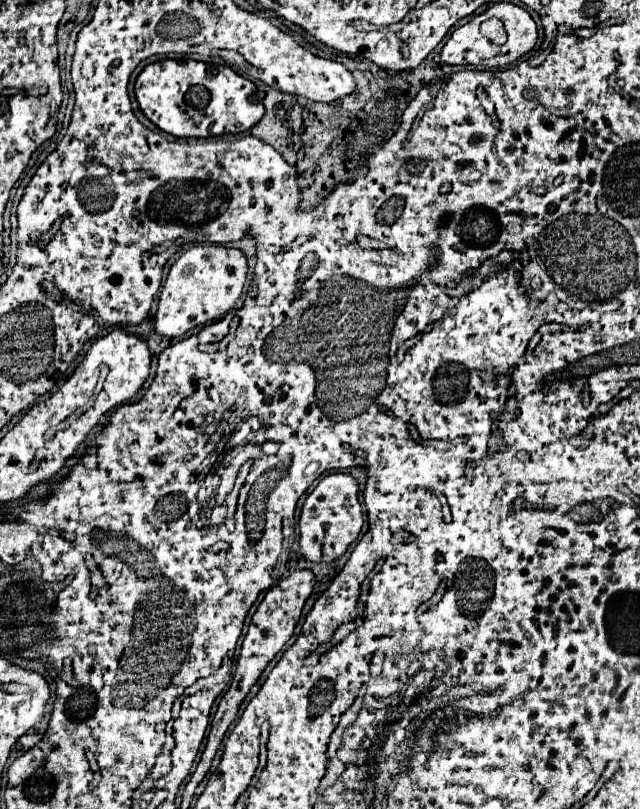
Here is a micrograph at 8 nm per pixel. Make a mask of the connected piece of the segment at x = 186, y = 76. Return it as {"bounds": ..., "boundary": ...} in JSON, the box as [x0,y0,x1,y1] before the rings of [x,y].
{"bounds":[135,59,265,137],"boundary":[[[165,59],[149,63],[135,81],[135,97],[143,115],[173,137],[219,137],[245,133],[265,113],[259,101],[251,101],[257,87],[223,65],[189,59]]]}

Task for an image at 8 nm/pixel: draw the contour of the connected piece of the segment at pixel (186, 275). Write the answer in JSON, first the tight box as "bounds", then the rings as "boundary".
{"bounds":[155,245,247,338],"boundary":[[[199,245],[187,249],[173,263],[163,283],[155,315],[155,333],[174,338],[227,315],[243,293],[247,269],[247,257],[239,249],[223,245]]]}

